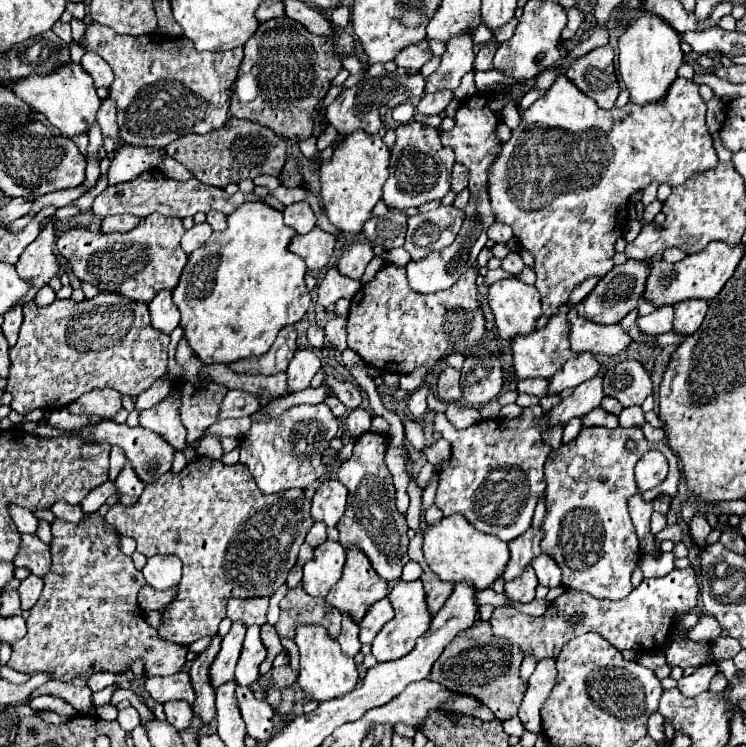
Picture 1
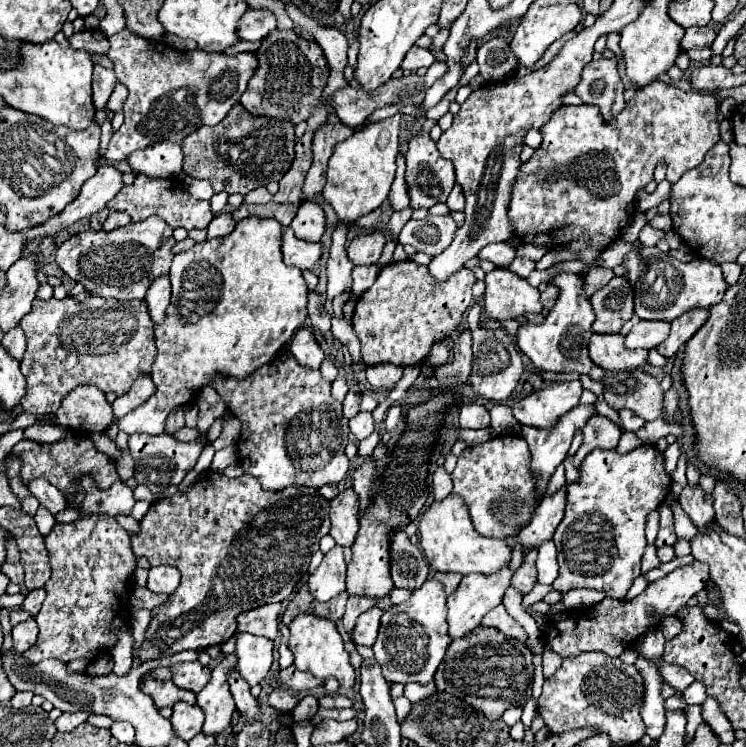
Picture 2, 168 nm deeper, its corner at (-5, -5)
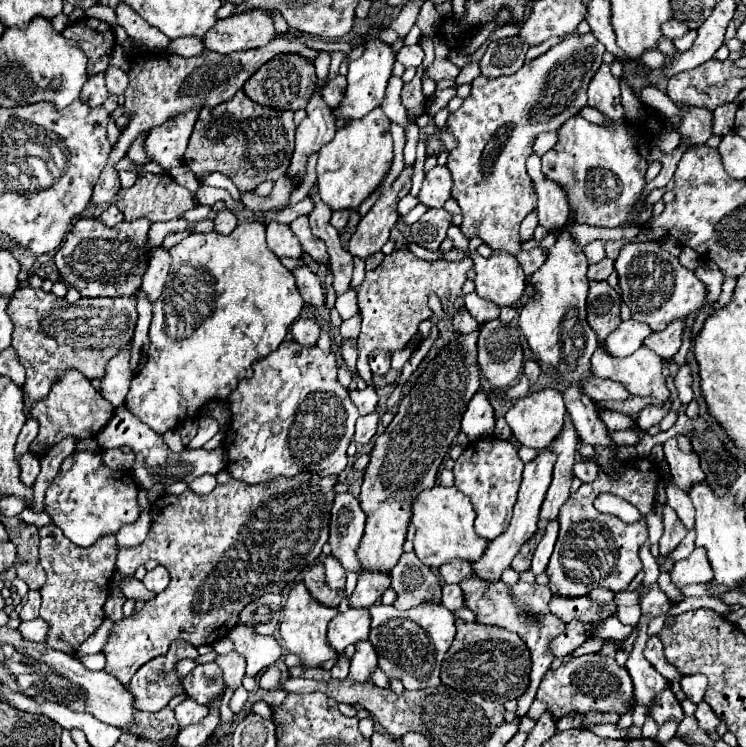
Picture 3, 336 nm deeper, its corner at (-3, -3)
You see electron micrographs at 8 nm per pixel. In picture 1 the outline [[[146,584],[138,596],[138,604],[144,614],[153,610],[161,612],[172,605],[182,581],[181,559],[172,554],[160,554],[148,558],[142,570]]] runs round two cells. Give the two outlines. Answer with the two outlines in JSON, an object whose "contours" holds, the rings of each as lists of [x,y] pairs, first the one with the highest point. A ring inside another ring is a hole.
{"contours":[[[[172,554],[155,555],[148,558],[142,573],[146,584],[157,591],[178,588],[182,581],[182,562]]],[[[149,584],[141,589],[138,596],[138,604],[144,614],[150,614],[153,610],[161,612],[166,606],[172,605],[178,595],[178,588],[172,587],[165,591],[157,591]]]]}

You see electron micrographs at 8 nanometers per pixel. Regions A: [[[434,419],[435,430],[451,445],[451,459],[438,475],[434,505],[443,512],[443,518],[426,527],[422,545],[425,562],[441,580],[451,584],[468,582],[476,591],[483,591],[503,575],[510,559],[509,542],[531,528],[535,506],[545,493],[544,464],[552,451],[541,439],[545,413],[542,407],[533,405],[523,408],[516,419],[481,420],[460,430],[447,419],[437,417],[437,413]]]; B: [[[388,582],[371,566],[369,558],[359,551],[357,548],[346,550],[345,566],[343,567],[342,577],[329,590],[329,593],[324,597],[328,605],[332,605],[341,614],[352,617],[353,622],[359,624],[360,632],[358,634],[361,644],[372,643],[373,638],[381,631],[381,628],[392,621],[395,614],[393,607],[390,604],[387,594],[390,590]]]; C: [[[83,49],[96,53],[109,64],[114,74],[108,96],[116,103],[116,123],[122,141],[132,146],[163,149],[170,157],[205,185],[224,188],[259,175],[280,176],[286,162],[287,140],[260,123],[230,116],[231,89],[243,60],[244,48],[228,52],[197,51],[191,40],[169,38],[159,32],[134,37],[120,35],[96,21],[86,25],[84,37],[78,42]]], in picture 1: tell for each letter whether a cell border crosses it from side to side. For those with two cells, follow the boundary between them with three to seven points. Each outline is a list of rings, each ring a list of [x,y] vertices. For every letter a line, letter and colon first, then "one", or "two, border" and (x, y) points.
A: two, border (443, 517), (459, 513), (474, 528), (497, 536), (507, 544)
B: two, border (386, 597), (373, 602), (366, 610), (359, 624)
C: two, border (230, 116), (226, 123), (217, 129), (204, 134), (183, 134), (162, 148)

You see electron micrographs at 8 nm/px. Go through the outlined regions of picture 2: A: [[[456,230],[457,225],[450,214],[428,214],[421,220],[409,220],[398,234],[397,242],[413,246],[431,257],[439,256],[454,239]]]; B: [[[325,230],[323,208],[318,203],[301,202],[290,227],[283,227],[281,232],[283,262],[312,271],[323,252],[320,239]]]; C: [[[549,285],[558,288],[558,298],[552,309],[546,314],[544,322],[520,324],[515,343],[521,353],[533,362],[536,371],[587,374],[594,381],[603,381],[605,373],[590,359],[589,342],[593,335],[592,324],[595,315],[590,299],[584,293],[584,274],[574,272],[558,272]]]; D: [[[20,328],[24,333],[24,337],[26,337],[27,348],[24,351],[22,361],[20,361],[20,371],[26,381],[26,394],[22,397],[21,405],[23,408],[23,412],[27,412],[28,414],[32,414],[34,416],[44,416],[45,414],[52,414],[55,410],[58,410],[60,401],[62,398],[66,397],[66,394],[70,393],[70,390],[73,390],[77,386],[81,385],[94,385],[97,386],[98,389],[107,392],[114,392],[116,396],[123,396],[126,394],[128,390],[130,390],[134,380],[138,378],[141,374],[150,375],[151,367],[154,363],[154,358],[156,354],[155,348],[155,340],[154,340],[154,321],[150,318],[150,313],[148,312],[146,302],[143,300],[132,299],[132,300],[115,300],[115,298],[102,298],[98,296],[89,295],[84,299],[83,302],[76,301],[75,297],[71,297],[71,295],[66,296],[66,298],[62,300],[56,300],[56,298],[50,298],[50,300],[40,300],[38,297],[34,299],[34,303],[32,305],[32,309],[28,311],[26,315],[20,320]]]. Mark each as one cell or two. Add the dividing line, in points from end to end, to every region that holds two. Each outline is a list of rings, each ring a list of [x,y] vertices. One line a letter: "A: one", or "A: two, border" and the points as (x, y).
A: one
B: two, border (289, 227), (299, 239), (319, 243)
C: one
D: one

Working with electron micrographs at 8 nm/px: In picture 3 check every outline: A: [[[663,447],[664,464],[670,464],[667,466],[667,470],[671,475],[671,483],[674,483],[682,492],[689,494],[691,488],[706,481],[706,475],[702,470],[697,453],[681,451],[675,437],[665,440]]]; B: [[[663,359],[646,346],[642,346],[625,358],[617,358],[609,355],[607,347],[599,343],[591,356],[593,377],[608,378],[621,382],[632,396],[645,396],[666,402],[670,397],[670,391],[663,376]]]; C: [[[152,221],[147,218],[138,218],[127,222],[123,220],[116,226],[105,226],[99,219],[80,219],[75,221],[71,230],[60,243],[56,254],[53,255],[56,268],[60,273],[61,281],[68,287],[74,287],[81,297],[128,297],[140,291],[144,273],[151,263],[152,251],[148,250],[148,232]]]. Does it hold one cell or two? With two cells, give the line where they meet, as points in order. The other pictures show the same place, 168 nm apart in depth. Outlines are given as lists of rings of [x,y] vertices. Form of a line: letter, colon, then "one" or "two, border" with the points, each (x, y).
A: one
B: one
C: one

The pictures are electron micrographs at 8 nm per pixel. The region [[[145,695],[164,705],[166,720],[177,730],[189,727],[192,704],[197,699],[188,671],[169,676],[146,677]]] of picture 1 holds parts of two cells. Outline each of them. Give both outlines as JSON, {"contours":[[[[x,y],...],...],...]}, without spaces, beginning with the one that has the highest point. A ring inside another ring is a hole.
{"contours":[[[[188,671],[169,676],[146,677],[143,691],[145,695],[161,704],[174,700],[183,700],[193,704],[197,699]]],[[[183,700],[166,701],[164,705],[164,713],[166,720],[177,730],[183,730],[189,727],[192,721],[192,704]]]]}

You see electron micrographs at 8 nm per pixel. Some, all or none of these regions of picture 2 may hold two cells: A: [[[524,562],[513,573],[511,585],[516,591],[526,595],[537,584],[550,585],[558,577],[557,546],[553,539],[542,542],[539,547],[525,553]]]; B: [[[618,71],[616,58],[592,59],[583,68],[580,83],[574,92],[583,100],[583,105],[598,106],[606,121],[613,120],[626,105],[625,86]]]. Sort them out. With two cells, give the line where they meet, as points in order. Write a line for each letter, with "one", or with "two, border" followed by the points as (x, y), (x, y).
A: two, border (537, 547), (535, 559), (537, 581)
B: one

